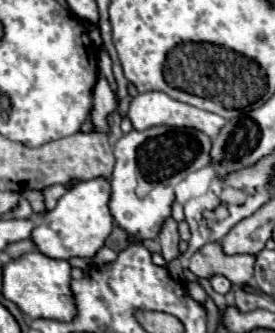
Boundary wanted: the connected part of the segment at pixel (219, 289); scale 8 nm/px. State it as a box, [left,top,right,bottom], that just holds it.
[210,275,230,295]

